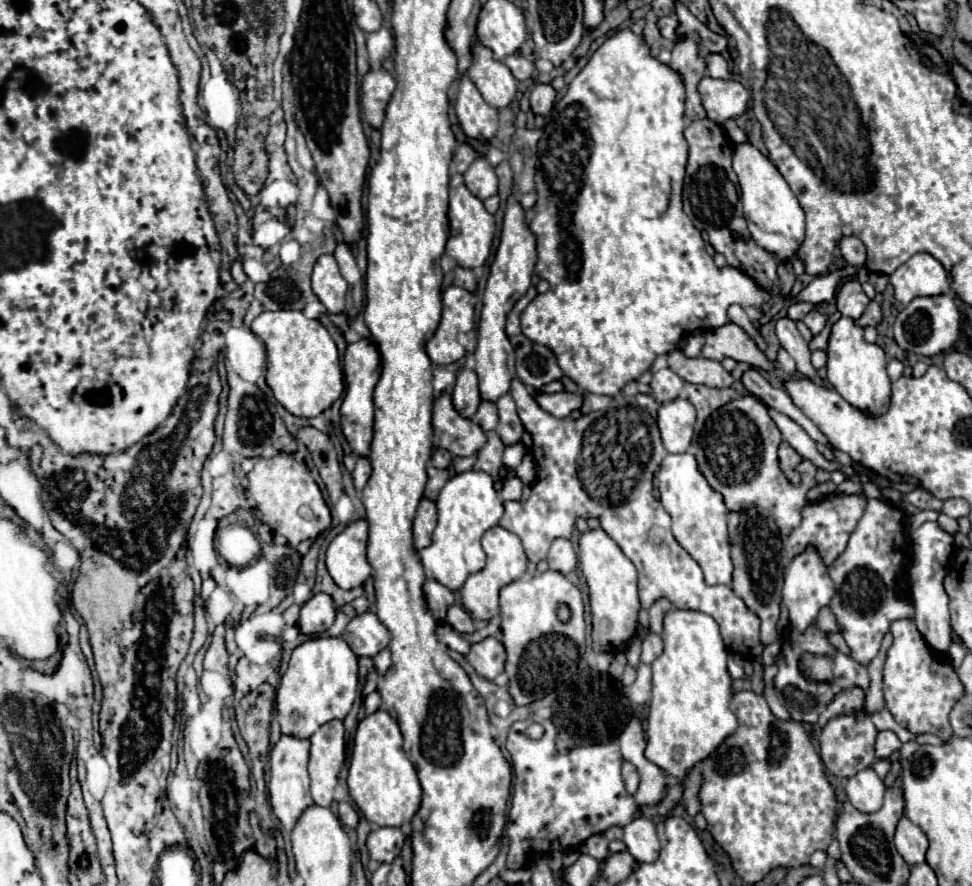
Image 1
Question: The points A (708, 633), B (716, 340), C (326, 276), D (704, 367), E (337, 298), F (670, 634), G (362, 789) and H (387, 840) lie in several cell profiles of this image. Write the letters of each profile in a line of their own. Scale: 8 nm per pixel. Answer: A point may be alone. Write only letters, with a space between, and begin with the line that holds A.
A F
B
C E
D
G
H

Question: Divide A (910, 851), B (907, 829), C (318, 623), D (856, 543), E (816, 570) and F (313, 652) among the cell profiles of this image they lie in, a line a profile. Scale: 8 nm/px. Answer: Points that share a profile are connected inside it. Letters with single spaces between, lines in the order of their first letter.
A B
C
D
E
F

